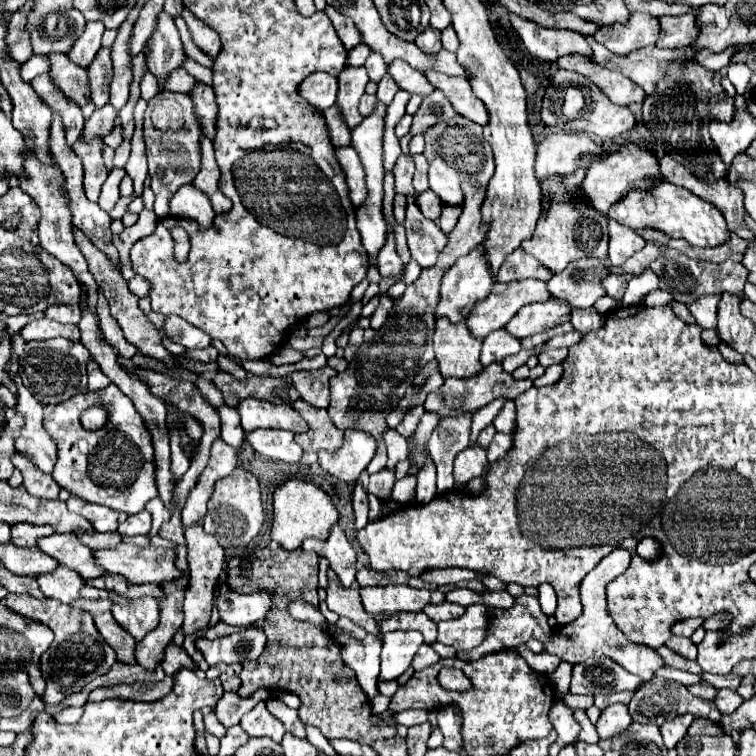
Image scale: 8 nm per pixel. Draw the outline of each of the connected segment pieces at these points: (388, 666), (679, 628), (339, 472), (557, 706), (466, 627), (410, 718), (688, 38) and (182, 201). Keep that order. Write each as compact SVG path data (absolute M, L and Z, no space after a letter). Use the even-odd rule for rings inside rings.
M396 630L396 632L384 634L382 640L384 640L384 646L380 654L380 676L378 678L396 680L408 670L414 654L424 644L424 638L420 636L420 632L414 632L414 630L410 632Z
M686 618L686 620L678 620L672 628L670 628L670 632L672 634L678 634L678 636L692 636L694 634L694 630L698 628L698 626L702 626L702 618Z
M348 428L344 434L344 444L334 450L318 452L320 466L330 472L334 478L342 482L356 482L370 464L370 460L376 454L376 440L362 430L352 430Z
M556 700L550 708L550 722L558 734L556 742L552 744L552 752L560 752L564 746L568 744L576 744L578 742L578 734L580 734L580 724L574 720L572 710L562 702Z
M472 604L456 620L444 620L438 624L438 642L454 646L456 650L476 648L484 640L488 612L482 604Z
M404 710L404 712L398 712L394 718L400 724L414 726L416 722L426 722L428 720L428 710Z
M688 12L682 16L662 16L660 18L660 40L656 42L656 46L660 48L680 48L682 52L690 54L690 46L692 40L696 40L698 36L698 24L696 24L696 14Z
M192 184L180 188L172 196L170 208L172 208L172 216L176 216L176 218L192 218L204 230L214 220L214 212L212 212L212 206L210 206L208 198L200 190L196 190Z

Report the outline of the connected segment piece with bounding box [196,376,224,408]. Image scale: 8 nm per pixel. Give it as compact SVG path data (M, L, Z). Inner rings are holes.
M198 376L198 388L200 388L200 392L202 392L202 396L212 404L212 406L222 406L224 404L224 398L222 398L222 392L212 384L212 380L208 380L208 378L204 378L204 376Z

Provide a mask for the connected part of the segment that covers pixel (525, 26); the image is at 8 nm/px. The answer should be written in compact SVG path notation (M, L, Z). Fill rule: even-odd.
M510 14L510 24L514 32L524 42L526 50L544 62L556 62L564 54L584 54L592 56L592 50L582 34L572 30L558 30L558 28L546 28L532 20L520 18L516 14Z

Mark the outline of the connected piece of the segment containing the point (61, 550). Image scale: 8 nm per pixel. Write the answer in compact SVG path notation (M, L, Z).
M54 532L52 536L38 540L38 548L48 556L56 558L62 566L80 572L86 580L104 576L104 568L96 564L96 558L92 558L92 550L84 546L74 532Z

